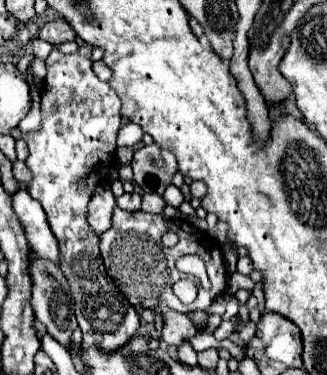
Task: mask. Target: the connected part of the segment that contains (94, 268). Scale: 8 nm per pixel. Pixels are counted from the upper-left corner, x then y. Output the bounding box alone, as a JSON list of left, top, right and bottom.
[22,45,140,351]

